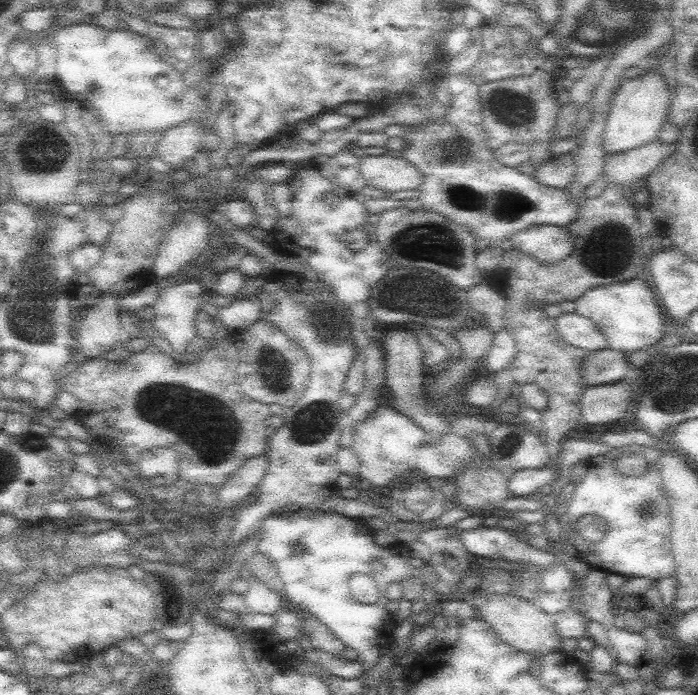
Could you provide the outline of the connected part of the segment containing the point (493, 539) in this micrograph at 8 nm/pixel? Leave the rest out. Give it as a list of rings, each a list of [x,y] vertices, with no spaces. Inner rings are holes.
[[[483,524],[479,528],[473,530],[465,530],[461,532],[461,544],[465,546],[465,550],[469,554],[481,556],[481,558],[489,558],[489,560],[521,560],[521,562],[529,562],[529,564],[537,564],[539,566],[539,574],[543,574],[543,570],[547,570],[553,560],[555,560],[555,552],[539,552],[535,548],[531,548],[531,544],[519,536],[519,534],[511,534],[509,530],[503,528],[485,528]]]

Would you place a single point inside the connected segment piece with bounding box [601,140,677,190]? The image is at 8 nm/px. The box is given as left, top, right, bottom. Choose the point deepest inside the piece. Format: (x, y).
(624, 169)

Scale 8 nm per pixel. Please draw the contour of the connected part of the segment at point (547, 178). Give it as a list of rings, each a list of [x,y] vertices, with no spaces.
[[[565,150],[557,158],[549,158],[539,166],[539,170],[533,170],[533,178],[545,186],[551,188],[565,188],[573,180],[573,174],[577,170],[577,164],[573,160],[573,152]]]

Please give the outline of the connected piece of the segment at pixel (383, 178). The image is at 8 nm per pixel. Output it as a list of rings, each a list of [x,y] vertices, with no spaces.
[[[387,152],[381,156],[361,156],[359,168],[367,186],[373,186],[387,194],[397,190],[413,190],[421,186],[423,174],[401,156],[395,158]]]

